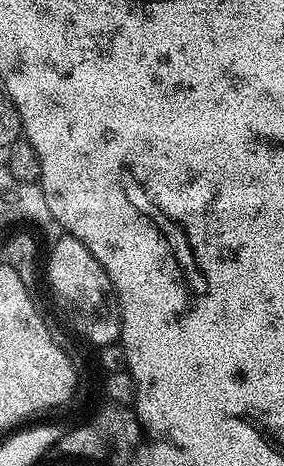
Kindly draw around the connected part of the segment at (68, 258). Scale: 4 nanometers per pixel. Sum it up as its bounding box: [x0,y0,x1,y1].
[46,234,122,350]

